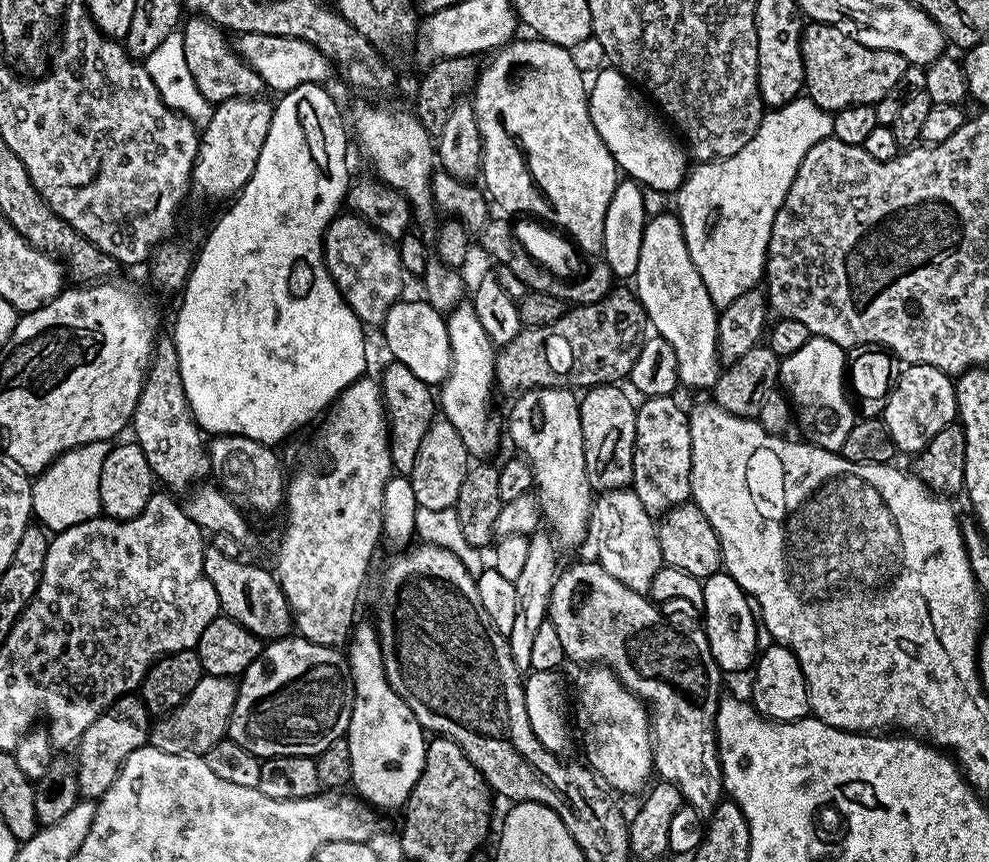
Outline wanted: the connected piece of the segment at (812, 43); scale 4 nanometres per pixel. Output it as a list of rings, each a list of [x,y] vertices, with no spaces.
[[[805,23],[800,36],[802,66],[804,67],[803,91],[822,110],[835,114],[846,106],[876,105],[902,78],[909,62],[902,54],[862,46],[832,24]]]

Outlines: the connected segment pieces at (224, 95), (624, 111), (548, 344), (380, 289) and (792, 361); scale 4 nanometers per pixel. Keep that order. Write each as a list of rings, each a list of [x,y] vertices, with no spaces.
[[[192,14],[183,25],[182,35],[186,50],[186,66],[190,66],[190,74],[194,74],[198,90],[202,90],[204,97],[213,106],[239,96],[256,98],[263,93],[260,91],[265,91],[264,79],[249,64],[244,63],[244,59],[236,52],[229,37],[219,26],[202,16]]]
[[[611,66],[604,68],[597,74],[594,84],[591,83],[588,95],[588,109],[595,129],[617,167],[629,179],[665,194],[675,193],[684,183],[690,168],[685,149],[666,132],[661,117],[646,102],[644,104],[641,93],[628,77]]]
[[[613,290],[593,304],[569,307],[564,316],[558,318],[558,322],[537,328],[522,327],[512,342],[497,351],[495,387],[499,391],[501,388],[504,392],[515,393],[529,388],[587,390],[598,388],[601,384],[616,384],[623,376],[624,379],[631,377],[634,358],[638,358],[638,350],[645,335],[644,328],[646,329],[644,308],[632,290]]]
[[[337,214],[324,232],[324,264],[333,282],[340,287],[344,300],[365,326],[383,325],[390,306],[401,299],[406,281],[400,265],[400,249],[362,216]]]
[[[811,336],[806,346],[781,359],[779,383],[794,409],[795,423],[804,431],[803,439],[819,448],[839,453],[854,423],[854,404],[848,401],[846,391],[845,349],[821,336]]]

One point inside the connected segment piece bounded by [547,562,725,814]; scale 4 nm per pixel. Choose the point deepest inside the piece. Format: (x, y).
(599, 619)

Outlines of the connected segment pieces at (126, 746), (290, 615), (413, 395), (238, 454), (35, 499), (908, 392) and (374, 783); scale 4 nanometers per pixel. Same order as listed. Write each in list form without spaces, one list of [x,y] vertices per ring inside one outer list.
[[[136,694],[119,696],[97,720],[90,722],[74,748],[78,790],[83,799],[95,802],[114,786],[114,778],[118,778],[126,758],[149,743],[153,723],[144,701]]]
[[[211,546],[204,549],[206,578],[214,582],[221,613],[246,626],[246,630],[260,637],[261,641],[285,639],[293,631],[294,613],[280,588],[280,581],[269,569],[268,573],[256,564],[247,564],[246,560],[231,560]]]
[[[392,362],[385,370],[384,377],[379,377],[378,383],[384,398],[384,412],[388,416],[388,445],[393,469],[399,475],[411,477],[414,461],[418,459],[418,449],[422,447],[422,440],[426,432],[438,419],[438,396],[427,384],[422,382],[406,366]]]
[[[216,436],[213,441],[207,445],[208,459],[211,471],[220,479],[219,487],[248,512],[276,512],[279,508],[281,511],[286,500],[286,472],[284,476],[280,469],[277,449],[245,436]]]
[[[107,440],[94,445],[96,457],[93,464],[57,462],[35,477],[32,486],[32,514],[49,533],[61,532],[70,526],[78,526],[78,522],[86,522],[101,515],[98,478],[102,478],[100,464],[106,462],[109,447],[110,444]]]
[[[909,364],[899,369],[892,391],[884,400],[882,419],[897,453],[919,454],[947,424],[957,419],[956,385],[953,377],[925,364]]]
[[[371,623],[362,624],[353,631],[346,652],[355,684],[352,717],[346,733],[352,771],[350,784],[356,787],[355,795],[373,809],[399,809],[407,805],[408,795],[422,774],[426,732],[404,699],[388,685],[375,627]]]

